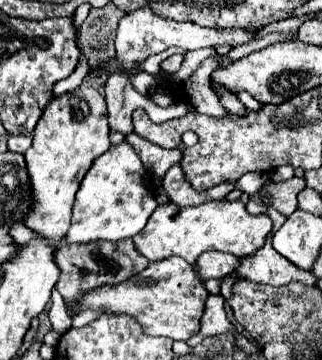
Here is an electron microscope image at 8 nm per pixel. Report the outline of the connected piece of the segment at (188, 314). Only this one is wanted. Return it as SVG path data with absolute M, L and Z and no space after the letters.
M181 258L149 264L143 272L127 278L121 284L105 284L87 290L73 306L73 314L83 310L103 310L107 316L131 316L147 336L167 336L171 340L189 340L199 332L199 320L209 292L197 278L193 266Z

